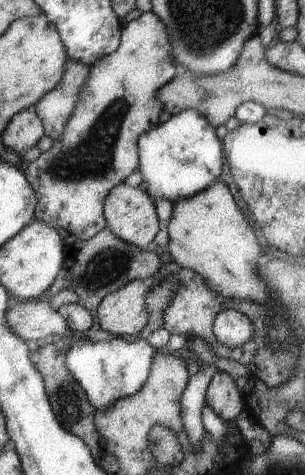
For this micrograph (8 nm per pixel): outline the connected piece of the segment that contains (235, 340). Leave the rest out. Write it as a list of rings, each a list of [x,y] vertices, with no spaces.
[[[227,309],[215,316],[213,333],[219,342],[227,347],[236,348],[253,342],[255,328],[252,320],[244,312]]]

